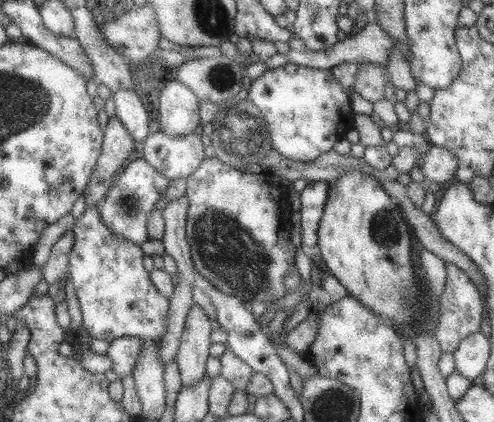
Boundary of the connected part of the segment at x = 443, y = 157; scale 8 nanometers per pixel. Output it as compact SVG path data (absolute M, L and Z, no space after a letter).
M431 145L422 162L426 184L435 182L446 186L455 180L458 159L450 149Z

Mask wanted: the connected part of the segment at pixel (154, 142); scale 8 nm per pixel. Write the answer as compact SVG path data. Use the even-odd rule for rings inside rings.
M164 131L150 133L139 156L169 180L185 179L210 154L200 138L199 132L179 137Z

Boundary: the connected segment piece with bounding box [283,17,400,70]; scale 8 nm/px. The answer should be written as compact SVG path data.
M373 17L369 18L366 26L358 30L356 34L349 35L346 40L334 44L328 50L304 50L298 51L290 48L285 56L291 64L298 64L299 66L306 66L313 69L326 70L343 63L353 63L359 65L360 63L374 63L385 67L390 61L390 49L397 46L400 42L396 42L387 32L382 30L382 27L375 22Z

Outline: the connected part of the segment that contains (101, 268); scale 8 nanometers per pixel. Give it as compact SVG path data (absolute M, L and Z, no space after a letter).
M99 204L86 206L83 214L74 228L77 241L71 254L70 276L78 292L84 328L94 339L101 338L109 343L127 336L144 338L146 341L160 340L168 330L169 298L157 291L149 277L150 273L142 263L145 255L142 246L115 234L102 221Z

